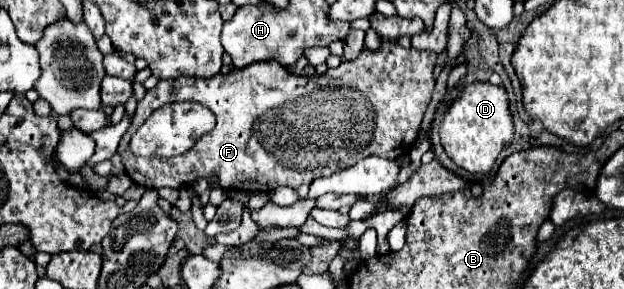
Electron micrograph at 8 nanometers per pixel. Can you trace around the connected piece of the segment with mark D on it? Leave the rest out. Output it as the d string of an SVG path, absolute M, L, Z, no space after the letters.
M475 81L467 85L461 97L443 115L439 127L445 153L469 173L489 173L497 155L513 141L513 117L509 111L509 95L503 87Z

